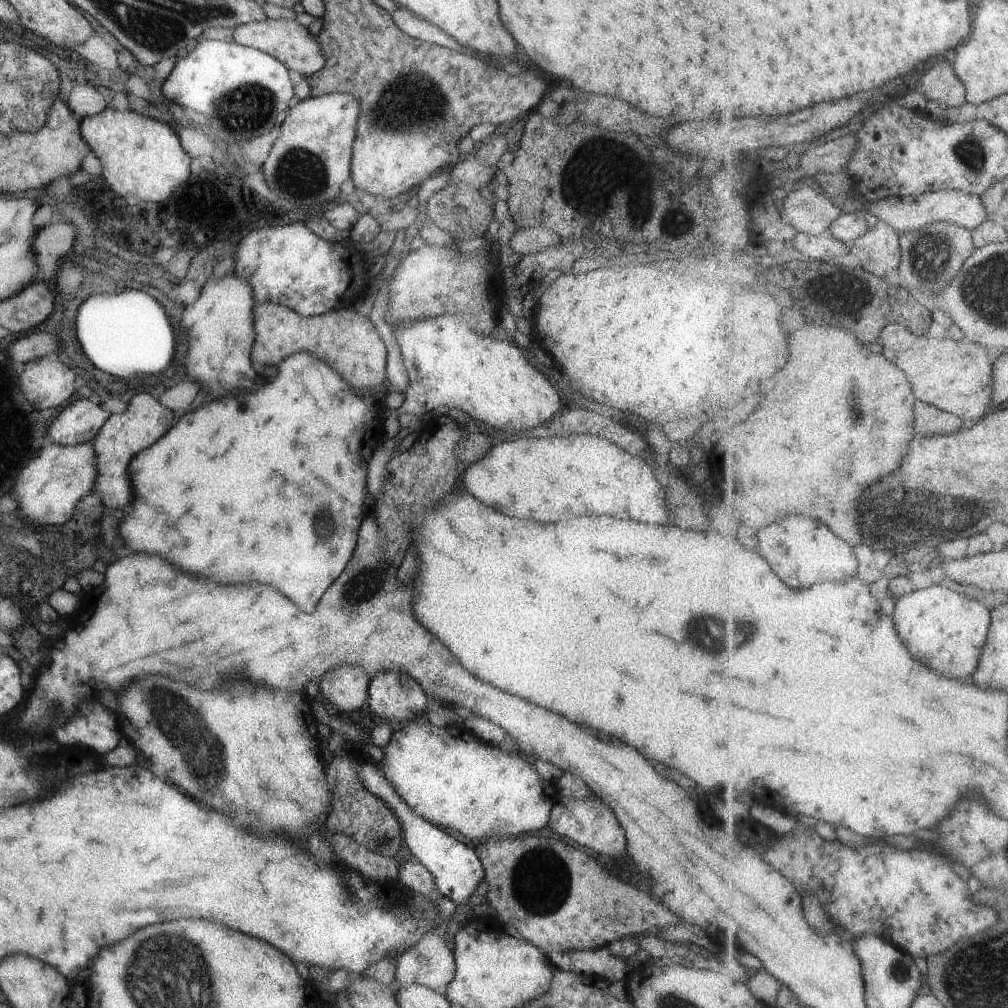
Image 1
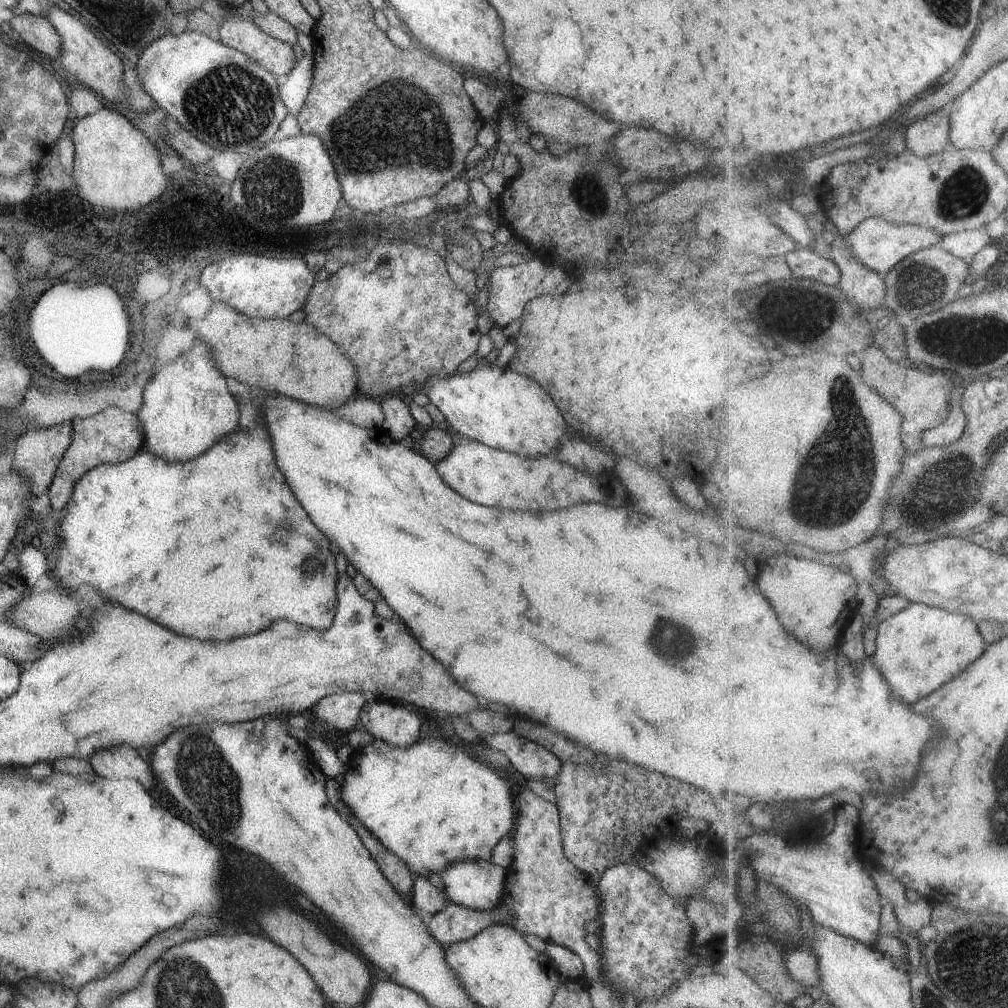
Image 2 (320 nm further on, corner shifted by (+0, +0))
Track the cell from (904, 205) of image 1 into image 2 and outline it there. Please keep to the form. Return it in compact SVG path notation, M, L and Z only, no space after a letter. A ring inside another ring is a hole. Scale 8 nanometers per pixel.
M878 218L863 221L850 235L843 238L850 255L881 276L885 276L908 256L946 241L943 235L939 235L938 231L934 231L930 227L895 225L887 222L886 219Z

